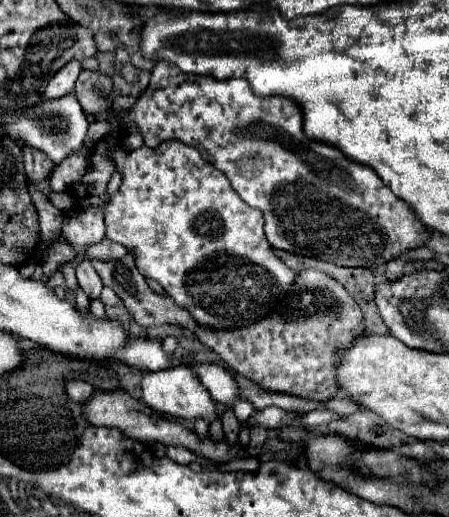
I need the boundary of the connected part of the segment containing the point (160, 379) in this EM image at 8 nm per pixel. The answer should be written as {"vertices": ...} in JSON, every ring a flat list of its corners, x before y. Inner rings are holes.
{"vertices":[[173,368,173,370,161,370,161,372,145,372,143,374,143,402,153,408,155,412,169,414,173,418,189,418,199,420,203,418,207,424,219,418,215,402,211,400,209,392,201,386,201,382,191,374,189,368]]}

